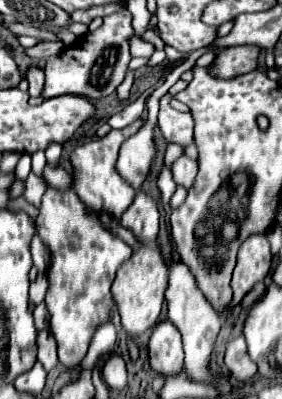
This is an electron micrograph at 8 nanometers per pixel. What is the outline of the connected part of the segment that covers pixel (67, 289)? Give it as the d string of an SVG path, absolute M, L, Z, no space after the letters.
M53 187L45 191L37 229L51 255L51 265L47 269L49 289L45 295L51 335L57 341L59 361L75 369L81 365L95 331L103 323L109 323L111 315L117 311L111 283L119 265L127 261L133 251L123 239L103 227L99 215L89 211L73 191L59 191Z

